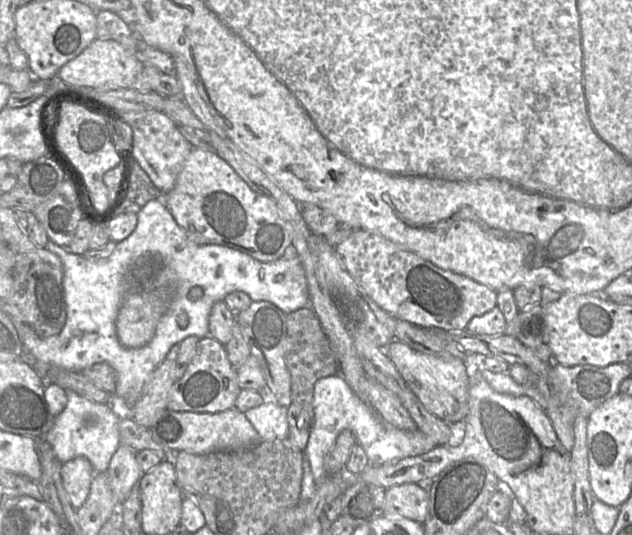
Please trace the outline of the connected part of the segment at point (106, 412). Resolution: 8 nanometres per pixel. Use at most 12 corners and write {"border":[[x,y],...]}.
{"border":[[66,390],[43,437],[65,463],[106,473],[120,419],[106,403]]}

